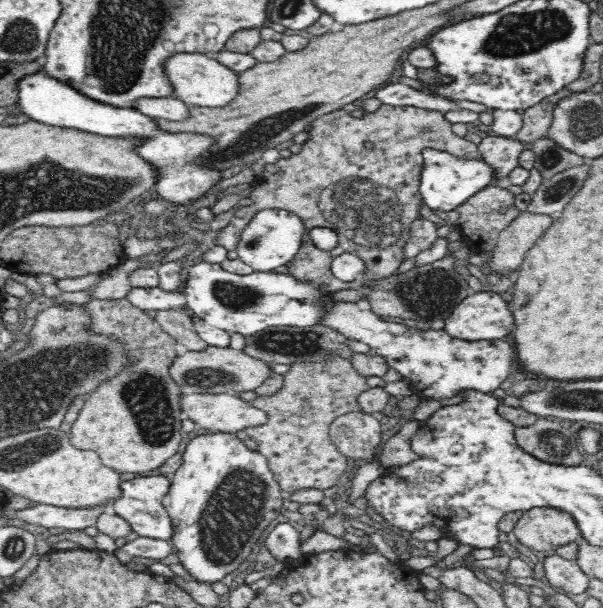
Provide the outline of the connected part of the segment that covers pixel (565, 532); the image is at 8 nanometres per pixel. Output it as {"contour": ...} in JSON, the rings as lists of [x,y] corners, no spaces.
{"contour":[[[538,507],[522,512],[513,529],[517,539],[531,550],[551,551],[580,537],[575,518],[567,511]]]}

